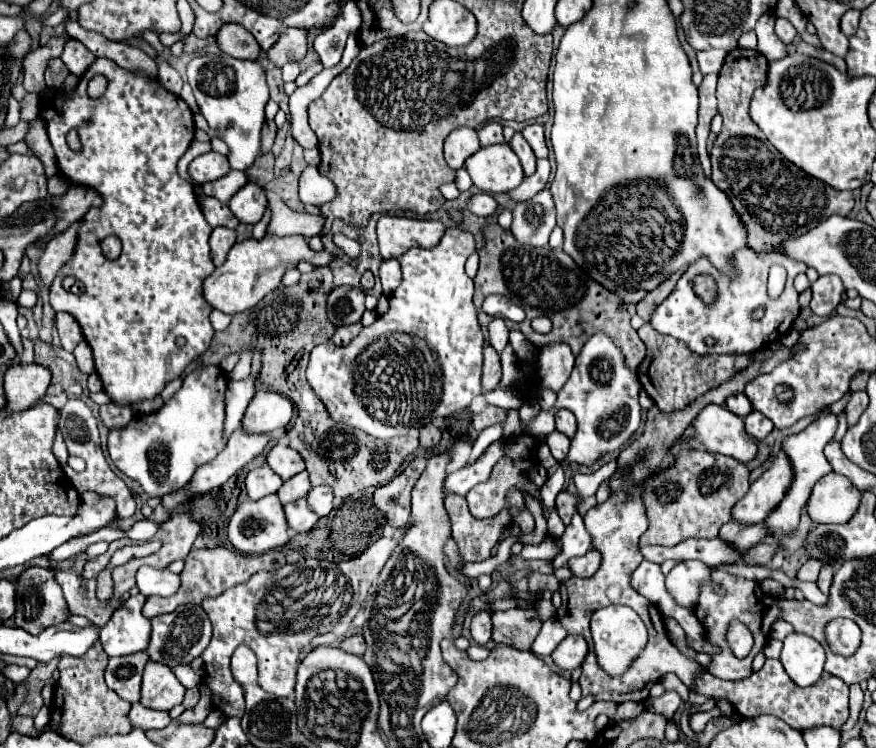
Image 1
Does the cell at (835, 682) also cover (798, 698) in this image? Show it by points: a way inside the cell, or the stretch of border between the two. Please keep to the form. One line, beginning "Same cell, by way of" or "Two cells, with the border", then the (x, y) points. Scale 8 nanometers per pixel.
Same cell, by way of (819, 692)

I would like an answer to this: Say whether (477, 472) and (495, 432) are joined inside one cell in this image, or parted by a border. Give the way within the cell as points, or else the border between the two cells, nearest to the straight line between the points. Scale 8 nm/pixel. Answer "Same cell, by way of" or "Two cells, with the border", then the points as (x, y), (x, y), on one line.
Two cells, with the border (468, 464), (476, 463), (476, 460), (486, 451), (489, 445), (491, 445), (491, 443), (503, 440)

